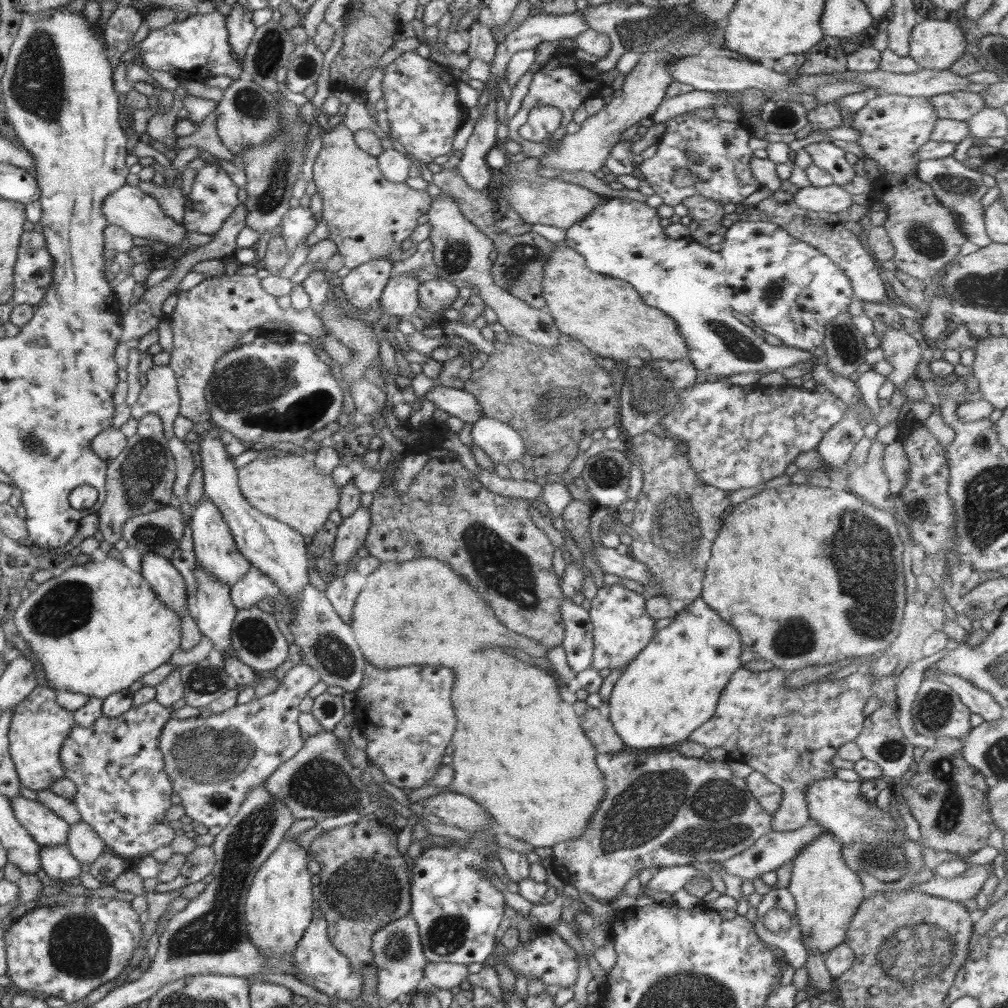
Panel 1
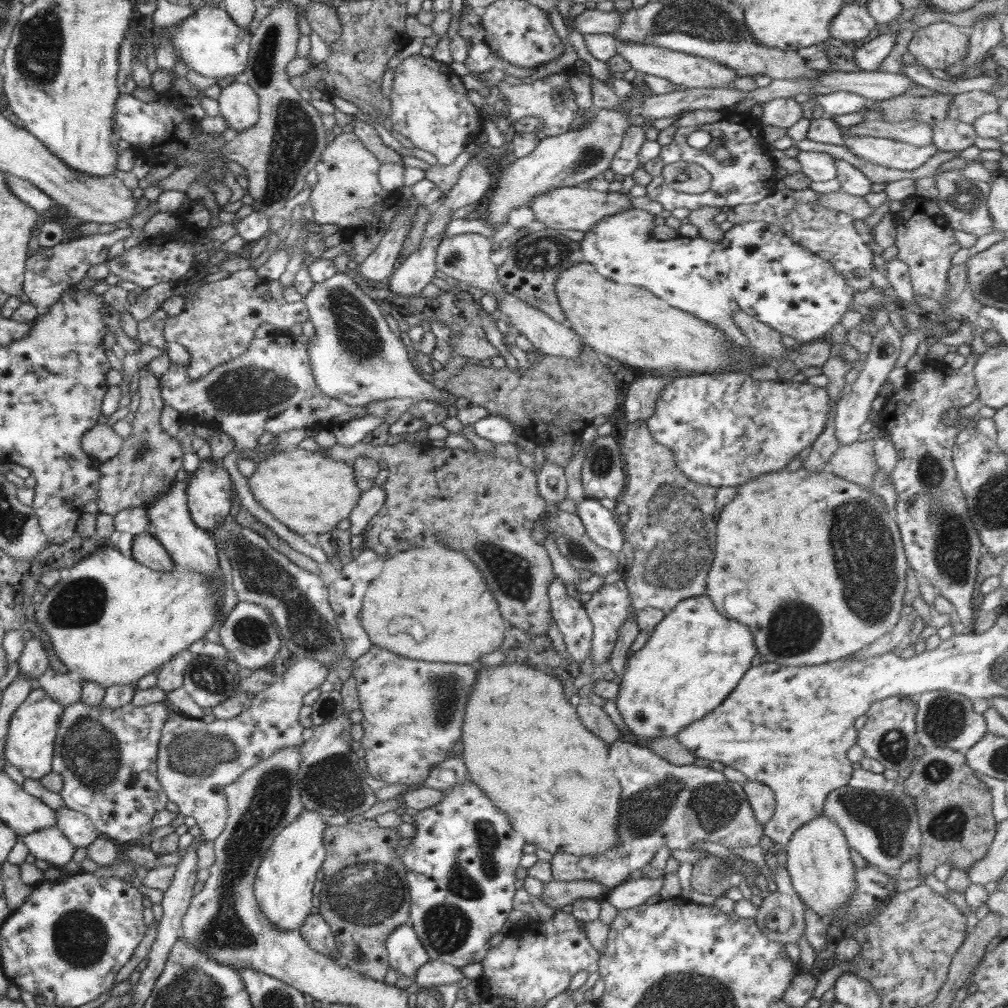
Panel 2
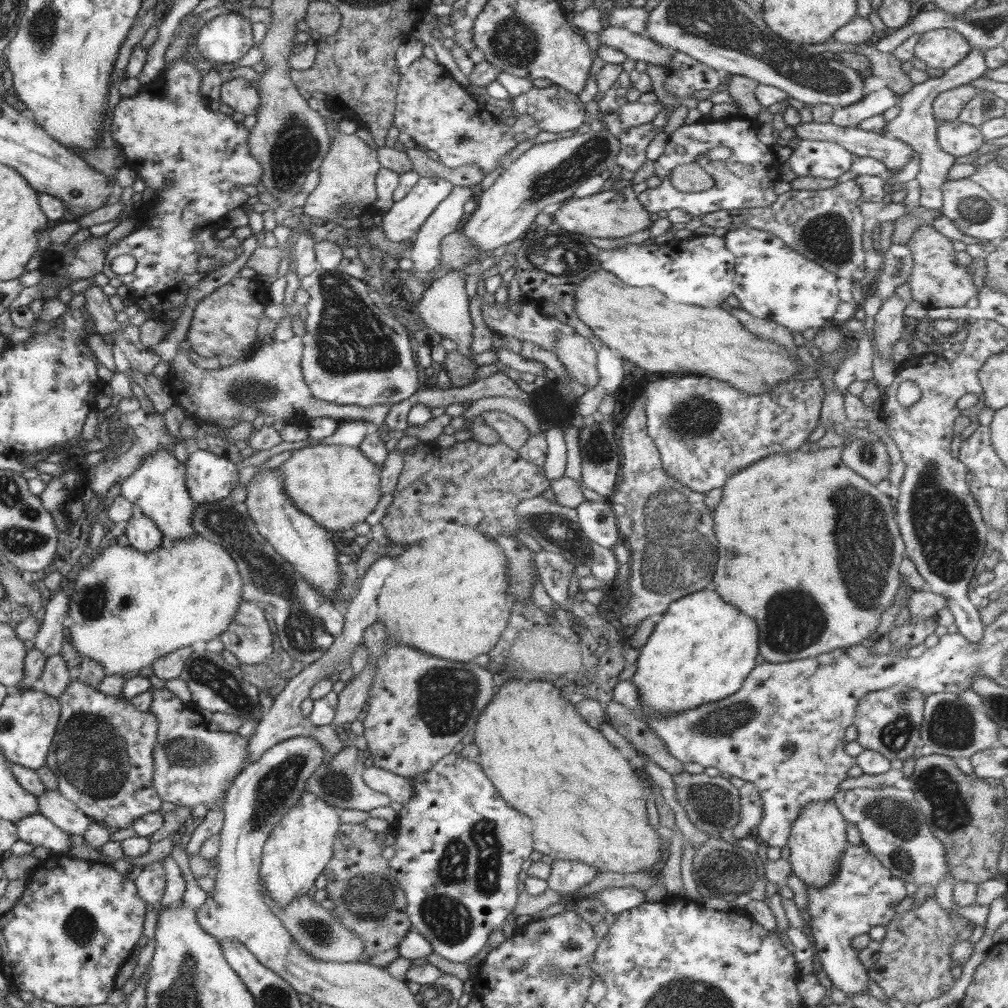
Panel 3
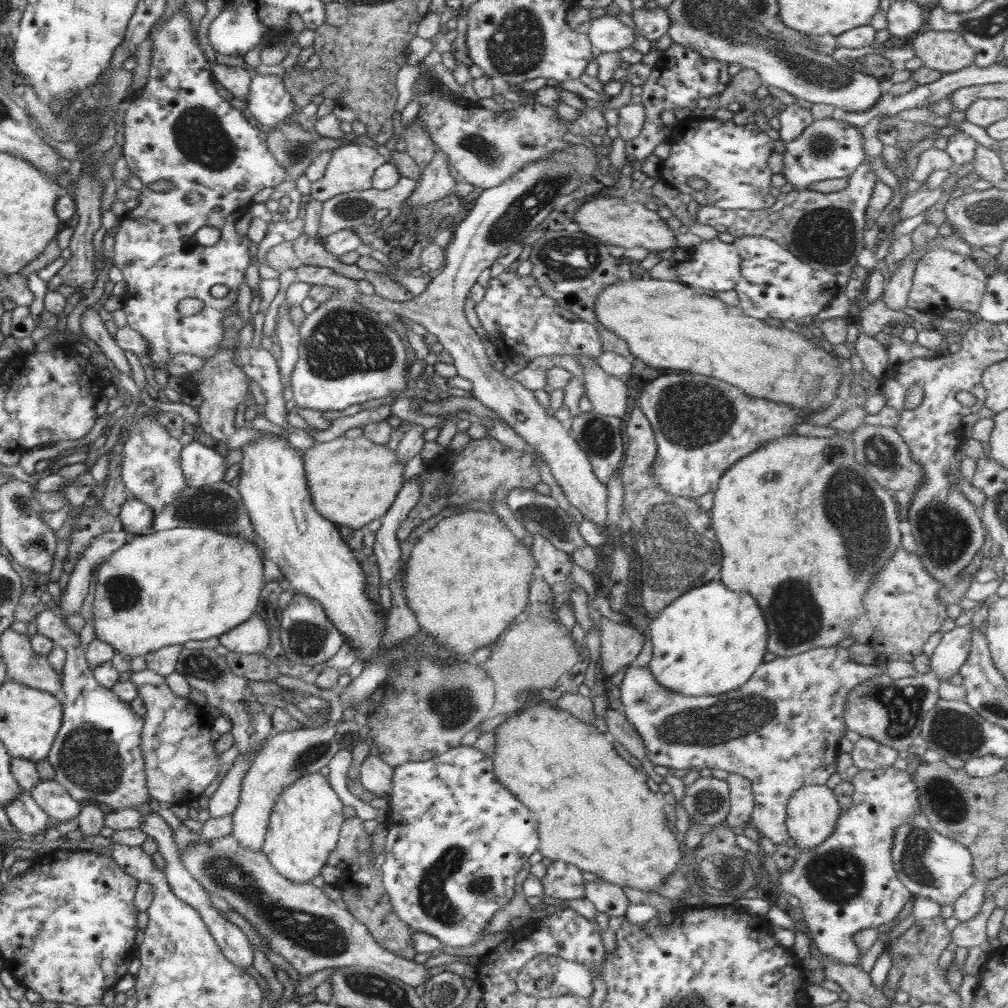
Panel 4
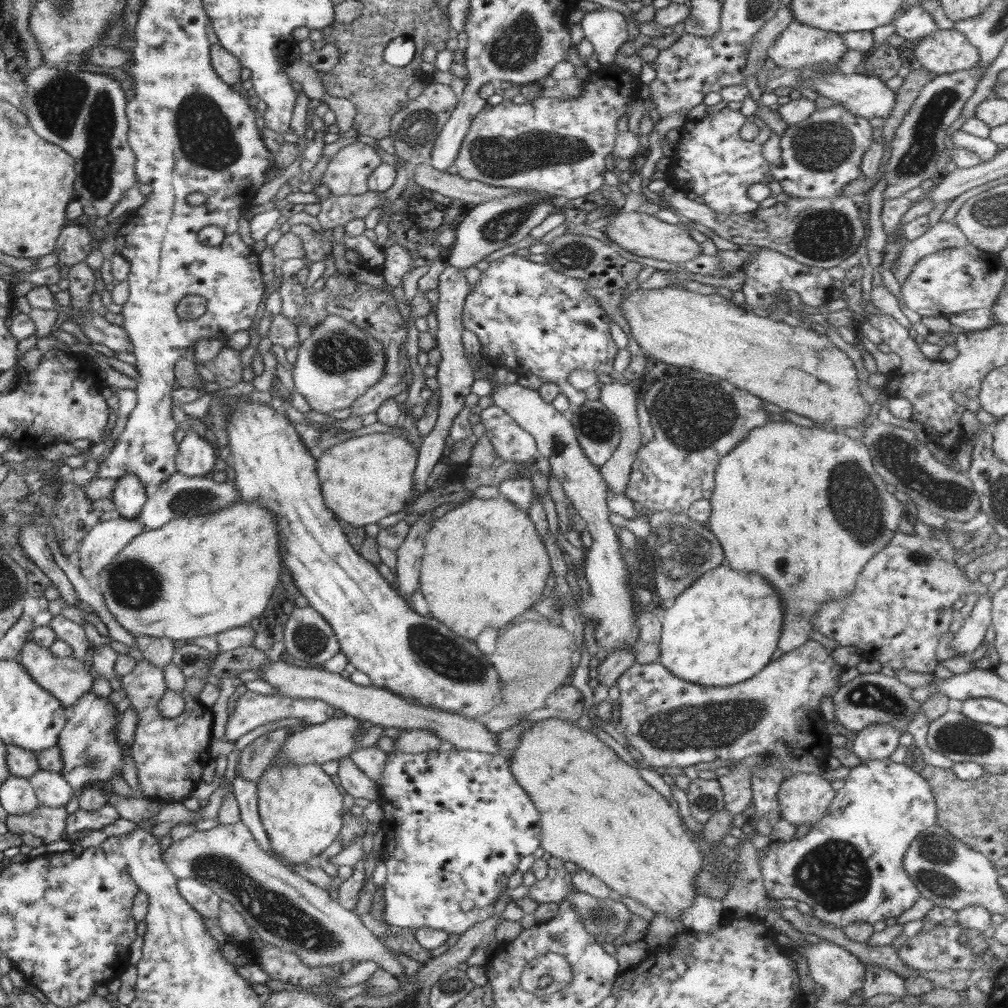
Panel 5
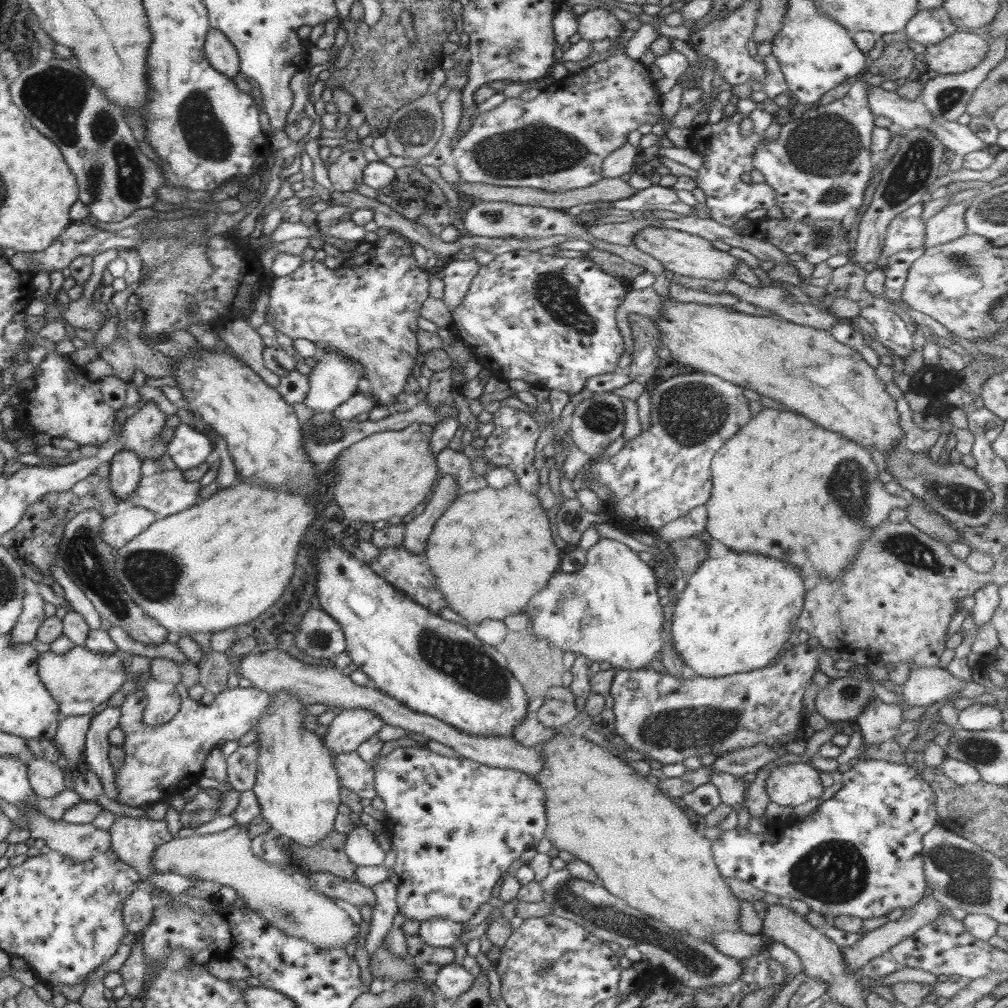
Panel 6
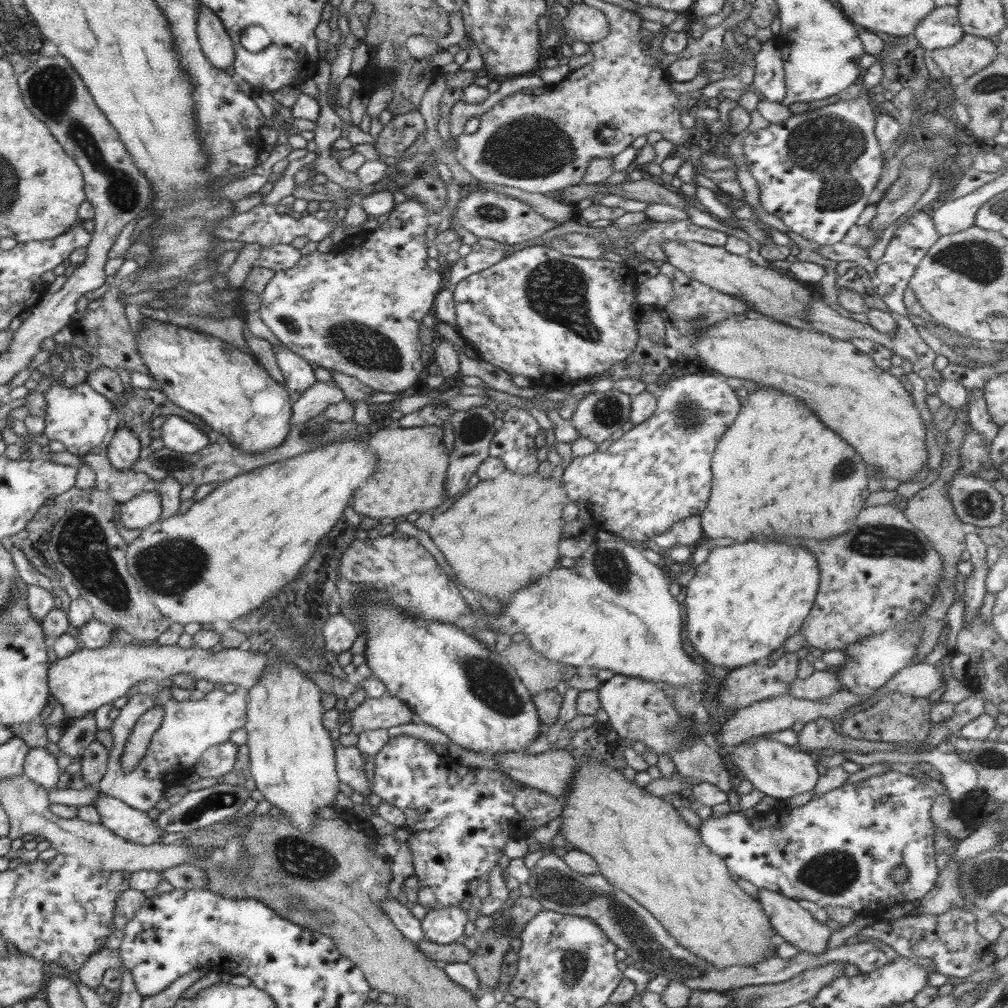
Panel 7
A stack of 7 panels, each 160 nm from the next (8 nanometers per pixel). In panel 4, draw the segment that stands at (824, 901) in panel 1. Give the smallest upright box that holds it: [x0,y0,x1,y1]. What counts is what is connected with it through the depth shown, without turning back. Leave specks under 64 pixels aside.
[785,784,840,851]

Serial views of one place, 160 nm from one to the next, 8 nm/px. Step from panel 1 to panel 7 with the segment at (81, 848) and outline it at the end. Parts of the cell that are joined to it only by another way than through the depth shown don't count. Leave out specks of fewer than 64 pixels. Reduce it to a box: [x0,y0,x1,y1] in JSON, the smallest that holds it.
[23,746,60,792]

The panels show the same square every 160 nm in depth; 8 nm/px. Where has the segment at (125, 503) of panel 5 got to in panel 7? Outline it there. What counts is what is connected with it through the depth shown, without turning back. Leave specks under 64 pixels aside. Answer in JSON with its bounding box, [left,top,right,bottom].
[107,426,142,471]

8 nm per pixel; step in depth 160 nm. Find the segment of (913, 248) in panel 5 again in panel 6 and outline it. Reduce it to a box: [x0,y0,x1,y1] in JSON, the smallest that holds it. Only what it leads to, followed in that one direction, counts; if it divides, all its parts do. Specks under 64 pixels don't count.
[923,201,969,248]

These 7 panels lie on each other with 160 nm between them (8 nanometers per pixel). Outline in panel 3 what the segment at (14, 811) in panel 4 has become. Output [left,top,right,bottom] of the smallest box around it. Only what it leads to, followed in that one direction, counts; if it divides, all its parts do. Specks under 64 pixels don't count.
[16,812,71,855]

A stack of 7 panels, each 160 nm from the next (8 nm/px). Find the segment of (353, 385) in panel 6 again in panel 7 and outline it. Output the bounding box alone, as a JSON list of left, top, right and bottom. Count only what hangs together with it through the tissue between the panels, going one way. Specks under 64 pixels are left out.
[291,382,346,426]

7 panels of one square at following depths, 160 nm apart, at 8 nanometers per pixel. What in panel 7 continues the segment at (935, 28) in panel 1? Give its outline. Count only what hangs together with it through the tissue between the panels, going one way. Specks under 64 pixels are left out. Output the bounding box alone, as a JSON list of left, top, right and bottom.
[930,33,1001,79]

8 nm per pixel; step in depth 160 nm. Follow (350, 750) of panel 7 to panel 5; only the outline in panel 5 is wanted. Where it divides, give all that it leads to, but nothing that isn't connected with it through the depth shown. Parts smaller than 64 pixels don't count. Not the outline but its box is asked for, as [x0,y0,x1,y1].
[335,756,381,802]

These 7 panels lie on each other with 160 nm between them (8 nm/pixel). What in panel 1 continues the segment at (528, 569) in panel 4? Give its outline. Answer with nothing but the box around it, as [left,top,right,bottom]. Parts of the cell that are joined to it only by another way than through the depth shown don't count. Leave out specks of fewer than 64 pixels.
[351,558,522,668]

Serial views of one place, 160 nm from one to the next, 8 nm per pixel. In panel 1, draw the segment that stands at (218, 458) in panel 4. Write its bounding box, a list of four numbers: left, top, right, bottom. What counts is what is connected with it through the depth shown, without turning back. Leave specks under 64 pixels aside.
[190,497,250,586]

